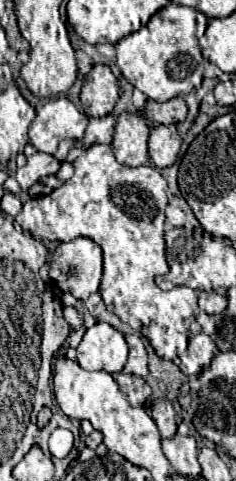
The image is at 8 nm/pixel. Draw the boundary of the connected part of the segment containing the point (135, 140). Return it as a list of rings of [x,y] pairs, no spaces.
[[[121,113],[117,117],[117,131],[113,135],[111,147],[119,163],[125,163],[129,167],[147,165],[149,163],[147,139],[149,127],[141,113]]]

